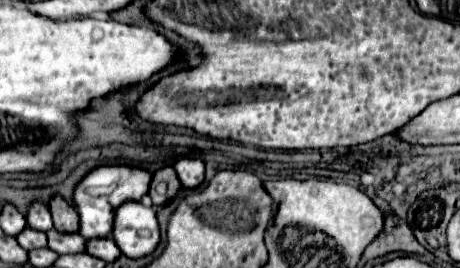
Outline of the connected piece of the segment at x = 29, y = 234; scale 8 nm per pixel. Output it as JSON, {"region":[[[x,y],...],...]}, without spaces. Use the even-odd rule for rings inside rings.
{"region":[[[26,227],[24,231],[20,231],[20,235],[16,235],[16,241],[26,249],[36,249],[36,247],[46,247],[48,241],[46,241],[46,233],[40,233],[36,229],[30,229]]]}

